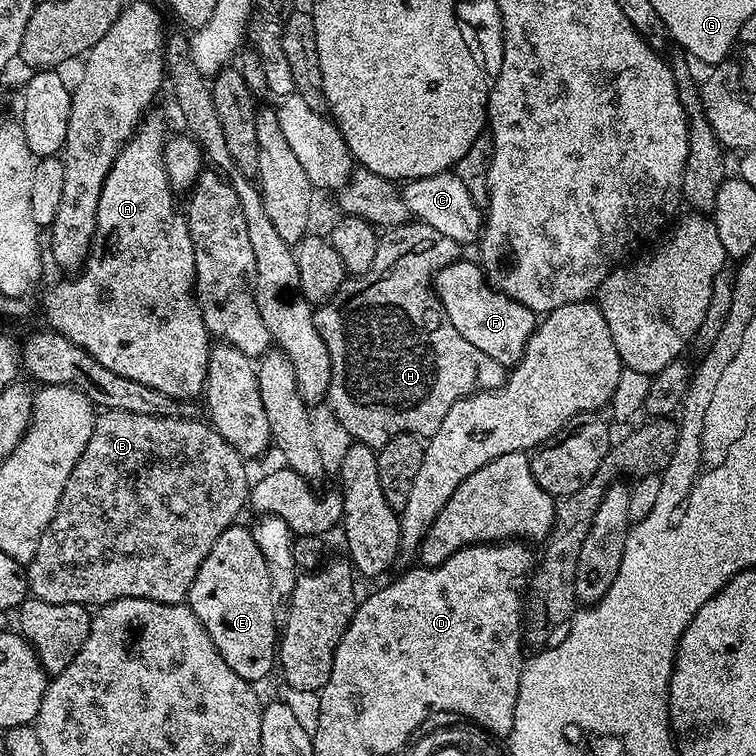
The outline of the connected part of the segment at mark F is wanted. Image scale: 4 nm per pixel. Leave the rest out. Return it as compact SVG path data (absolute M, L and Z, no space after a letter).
M461 258L446 266L436 274L434 287L446 318L450 318L454 330L458 330L466 342L478 346L482 354L490 354L490 358L499 364L515 366L520 363L528 339L536 333L537 313L522 306L522 302L511 300L506 294L496 291L475 259Z

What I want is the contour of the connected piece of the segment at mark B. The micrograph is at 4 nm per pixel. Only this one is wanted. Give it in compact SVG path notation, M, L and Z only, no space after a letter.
M104 410L97 415L96 425L92 428L90 442L86 442L86 450L82 450L82 458L74 466L70 478L66 482L66 490L62 490L62 498L58 502L58 510L46 526L42 538L38 542L38 550L34 558L26 566L28 573L28 591L35 599L55 604L82 604L85 606L103 606L122 598L146 598L163 604L182 604L188 599L188 591L210 550L214 550L214 542L222 538L222 534L231 524L241 519L240 511L248 504L250 479L244 469L245 457L238 455L229 444L216 433L211 423L203 419L184 420L181 416L151 416L150 414L130 414L126 410Z

